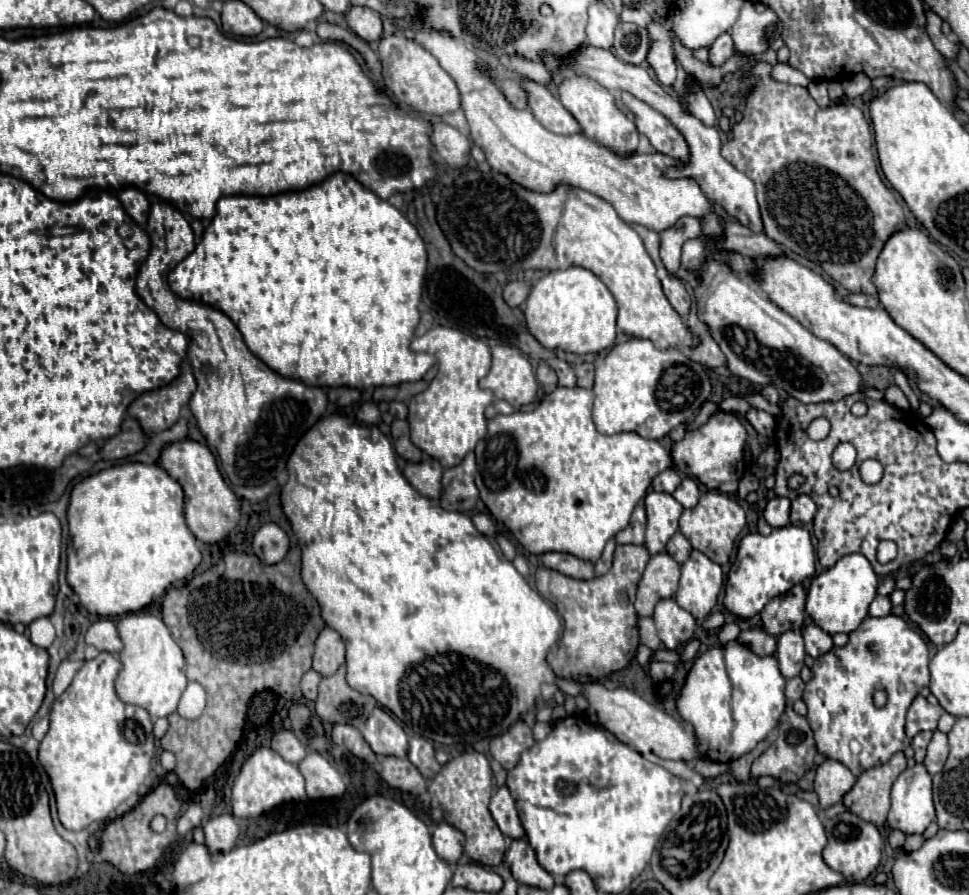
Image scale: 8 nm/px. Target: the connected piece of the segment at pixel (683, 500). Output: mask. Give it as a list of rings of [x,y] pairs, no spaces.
[[[684,478],[680,482],[680,486],[676,488],[676,492],[672,494],[684,508],[694,508],[696,506],[696,500],[700,500],[700,490],[698,490],[698,484],[696,480],[692,478]]]

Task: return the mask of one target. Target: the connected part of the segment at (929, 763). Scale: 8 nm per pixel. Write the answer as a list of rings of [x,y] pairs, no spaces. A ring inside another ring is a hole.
[[[934,730],[934,736],[928,744],[928,754],[924,758],[924,764],[926,764],[928,772],[930,774],[940,772],[946,758],[948,758],[948,736],[940,730]]]

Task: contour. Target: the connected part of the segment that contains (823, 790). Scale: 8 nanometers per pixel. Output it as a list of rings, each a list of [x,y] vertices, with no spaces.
[[[826,758],[816,770],[814,792],[818,794],[822,808],[828,808],[842,802],[844,794],[852,788],[854,782],[856,776],[842,762]]]

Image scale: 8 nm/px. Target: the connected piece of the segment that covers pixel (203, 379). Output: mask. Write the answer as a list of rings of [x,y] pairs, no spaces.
[[[154,202],[150,206],[146,232],[150,236],[152,248],[150,248],[146,262],[138,270],[136,292],[144,300],[144,304],[158,314],[158,318],[164,326],[170,326],[178,332],[182,332],[182,326],[186,326],[184,332],[192,340],[188,346],[188,364],[190,364],[192,374],[198,384],[196,392],[190,398],[190,412],[196,418],[198,428],[204,434],[204,438],[208,440],[208,444],[212,448],[216,448],[228,480],[236,486],[262,486],[274,478],[278,464],[282,464],[282,468],[284,468],[286,454],[290,456],[294,444],[302,438],[302,434],[324,414],[324,410],[326,410],[324,402],[328,406],[328,396],[318,386],[308,386],[300,380],[284,378],[278,372],[274,372],[272,368],[268,368],[258,356],[254,356],[248,350],[240,330],[224,312],[220,312],[212,306],[206,306],[206,304],[184,300],[168,288],[168,282],[166,282],[168,272],[194,250],[194,232],[190,228],[188,220],[172,204]]]

